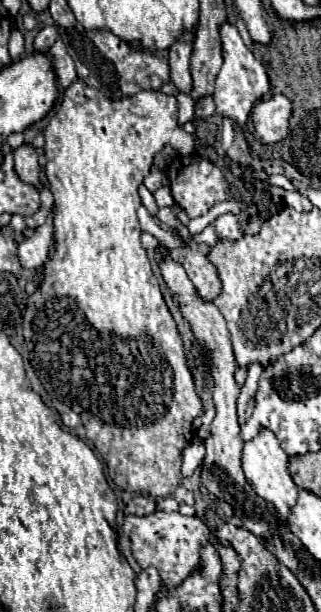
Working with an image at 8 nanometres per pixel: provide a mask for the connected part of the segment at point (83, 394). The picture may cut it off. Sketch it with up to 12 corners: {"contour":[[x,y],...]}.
{"contour":[[78,78],[44,130],[54,256],[24,338],[118,488],[202,414],[140,244],[174,96]]}

